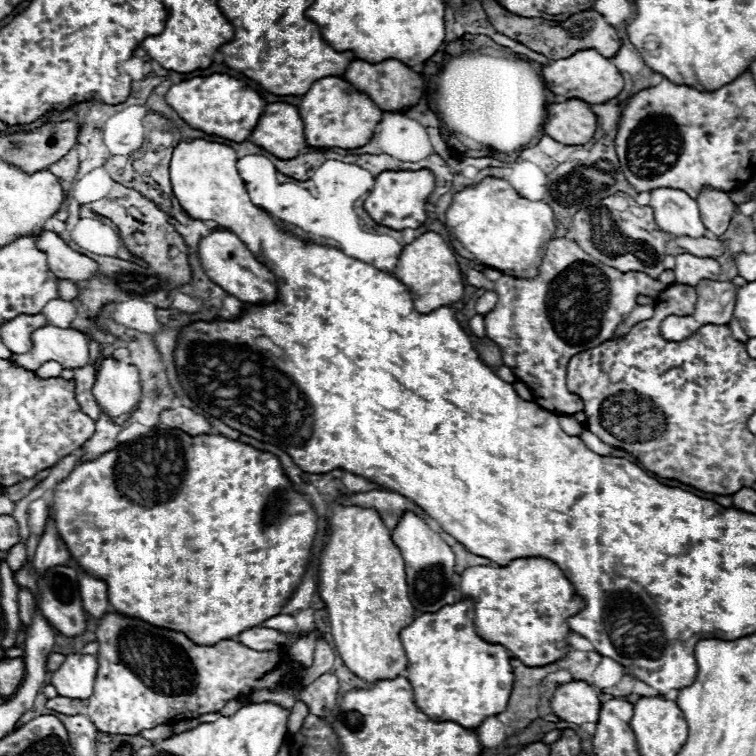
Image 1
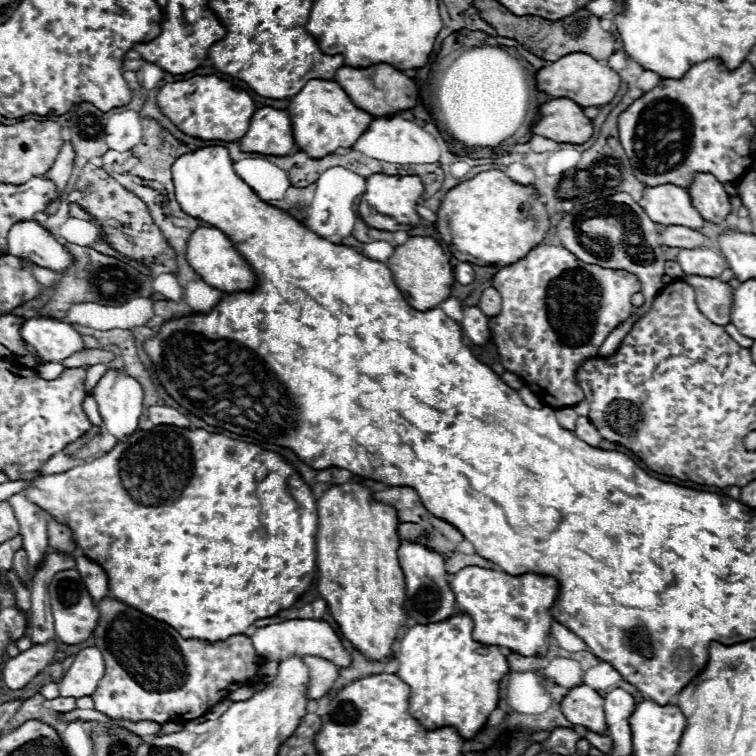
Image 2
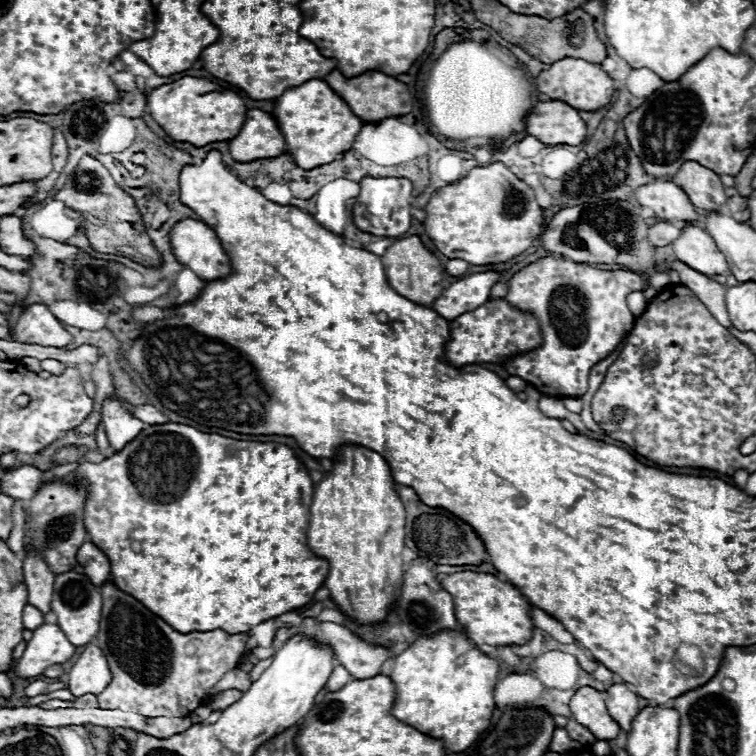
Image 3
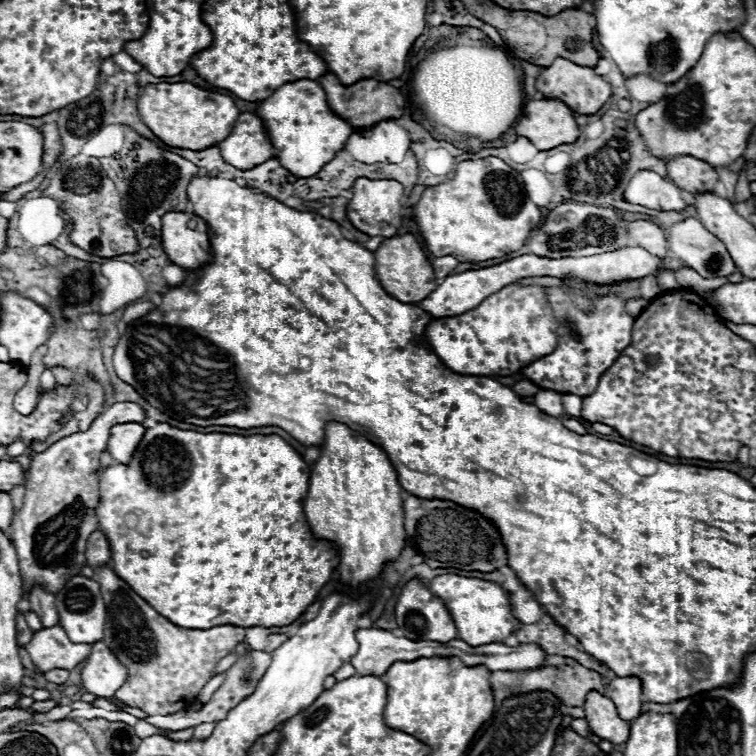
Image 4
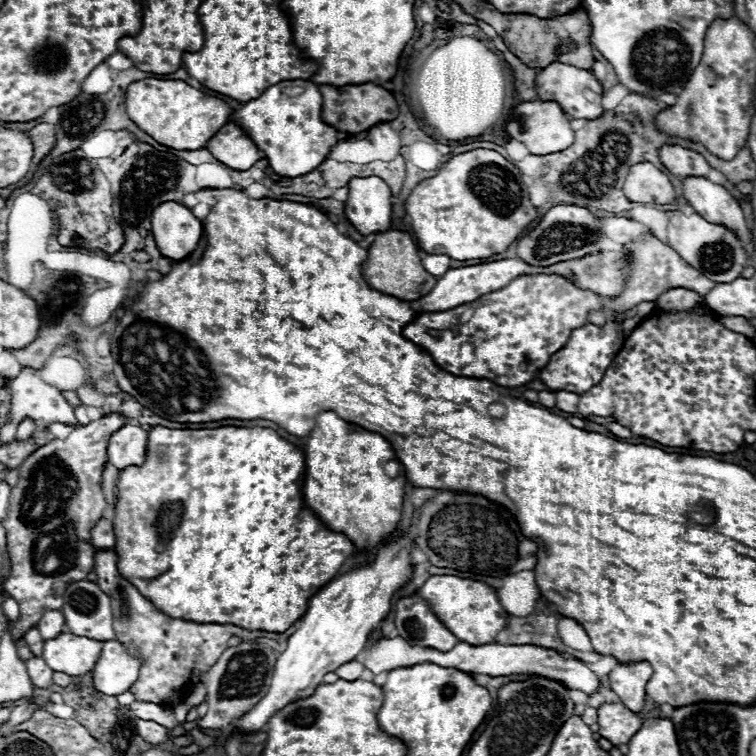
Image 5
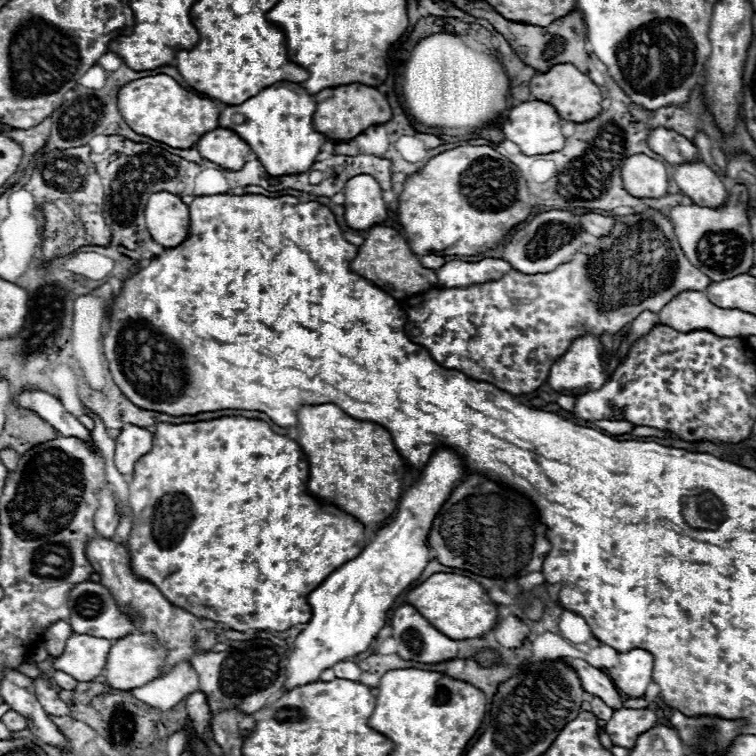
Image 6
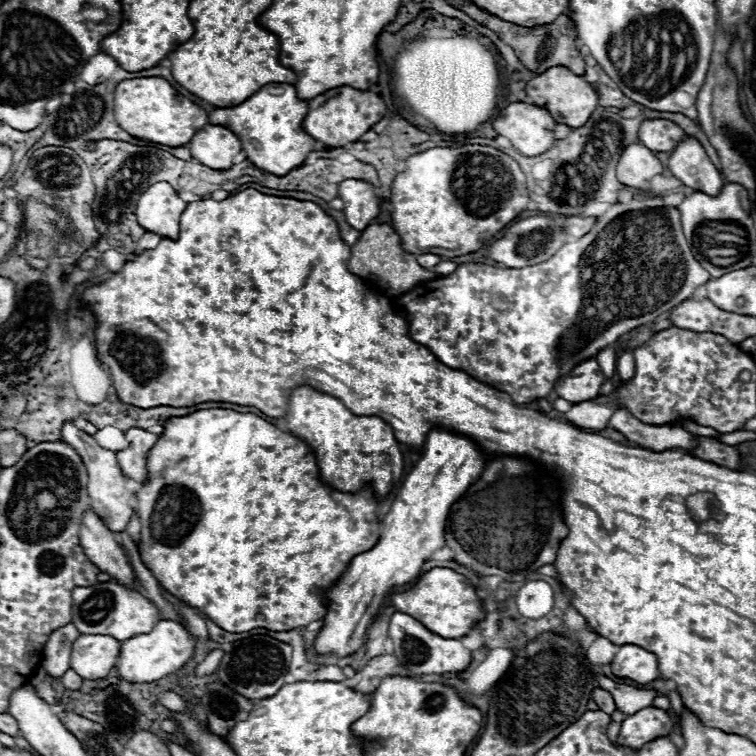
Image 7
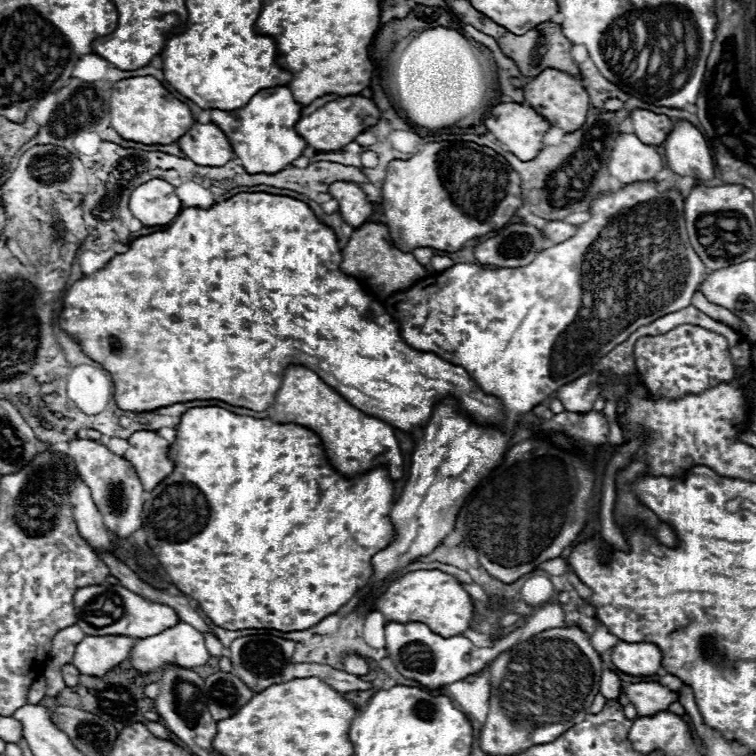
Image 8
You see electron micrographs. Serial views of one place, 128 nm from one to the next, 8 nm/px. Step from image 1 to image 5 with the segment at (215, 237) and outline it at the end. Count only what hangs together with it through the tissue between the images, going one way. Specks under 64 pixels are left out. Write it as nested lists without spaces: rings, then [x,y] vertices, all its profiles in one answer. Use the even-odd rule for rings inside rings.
[[[162,202],[152,212],[152,232],[158,250],[170,260],[186,258],[202,238],[202,224],[190,208],[178,202]]]

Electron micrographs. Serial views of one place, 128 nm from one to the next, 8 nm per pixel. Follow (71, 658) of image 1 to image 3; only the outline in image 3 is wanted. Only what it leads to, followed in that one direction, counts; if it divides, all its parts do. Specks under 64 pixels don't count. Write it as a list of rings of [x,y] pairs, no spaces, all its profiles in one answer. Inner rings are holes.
[[[86,644],[84,652],[78,656],[76,664],[68,672],[68,690],[74,696],[98,696],[110,684],[110,680],[112,674],[104,652],[94,644]]]

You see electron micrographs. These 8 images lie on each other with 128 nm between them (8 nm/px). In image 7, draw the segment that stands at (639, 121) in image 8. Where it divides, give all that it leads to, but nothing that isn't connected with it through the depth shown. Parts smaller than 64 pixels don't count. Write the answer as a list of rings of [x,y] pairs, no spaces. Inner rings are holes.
[[[664,118],[642,120],[638,128],[638,138],[646,148],[654,152],[672,152],[676,144],[684,138],[684,130],[672,120]]]

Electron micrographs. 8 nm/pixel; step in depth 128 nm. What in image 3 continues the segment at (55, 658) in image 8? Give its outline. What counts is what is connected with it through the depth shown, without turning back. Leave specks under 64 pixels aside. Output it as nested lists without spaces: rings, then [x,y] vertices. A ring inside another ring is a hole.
[[[36,552],[26,554],[22,568],[24,568],[24,582],[28,586],[28,604],[36,606],[46,616],[50,612],[54,574],[48,570],[46,562]]]

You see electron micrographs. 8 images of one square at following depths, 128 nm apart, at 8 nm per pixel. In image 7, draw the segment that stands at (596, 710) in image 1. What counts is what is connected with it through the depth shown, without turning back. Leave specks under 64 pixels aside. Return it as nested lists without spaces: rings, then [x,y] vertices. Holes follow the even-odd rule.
[[[642,708],[622,722],[618,744],[638,750],[646,740],[654,740],[654,736],[672,736],[674,726],[676,722],[666,710]]]

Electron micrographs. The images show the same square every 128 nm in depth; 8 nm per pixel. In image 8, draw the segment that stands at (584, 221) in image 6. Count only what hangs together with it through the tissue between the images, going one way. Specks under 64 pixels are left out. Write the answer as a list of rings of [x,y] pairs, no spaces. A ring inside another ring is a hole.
[[[548,222],[544,228],[542,228],[542,234],[552,240],[554,244],[560,244],[564,240],[568,240],[572,234],[576,232],[576,226],[570,226],[570,224],[564,224],[564,222]]]

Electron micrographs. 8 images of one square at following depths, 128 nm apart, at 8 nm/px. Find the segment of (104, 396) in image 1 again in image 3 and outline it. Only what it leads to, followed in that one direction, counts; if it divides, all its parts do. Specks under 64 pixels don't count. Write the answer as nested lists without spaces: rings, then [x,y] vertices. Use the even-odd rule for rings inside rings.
[[[106,400],[102,404],[102,428],[110,446],[120,452],[130,440],[134,440],[134,436],[144,430],[144,422],[130,416],[126,404],[118,400]]]

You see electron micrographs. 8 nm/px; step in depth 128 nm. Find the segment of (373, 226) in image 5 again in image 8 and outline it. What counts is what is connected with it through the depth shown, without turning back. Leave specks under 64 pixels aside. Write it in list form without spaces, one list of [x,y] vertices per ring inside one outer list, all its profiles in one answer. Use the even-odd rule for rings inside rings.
[[[334,182],[330,184],[328,192],[340,204],[340,216],[352,228],[362,226],[372,214],[372,202],[366,194],[352,182]]]

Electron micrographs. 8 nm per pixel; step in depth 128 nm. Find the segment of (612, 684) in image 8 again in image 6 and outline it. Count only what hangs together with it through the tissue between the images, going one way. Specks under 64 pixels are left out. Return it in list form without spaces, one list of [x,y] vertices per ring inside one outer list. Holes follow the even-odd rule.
[[[586,696],[586,700],[590,702],[590,706],[592,706],[592,712],[600,718],[600,722],[606,722],[606,720],[610,720],[610,716],[614,714],[614,710],[606,704],[606,702],[602,702],[598,696]]]

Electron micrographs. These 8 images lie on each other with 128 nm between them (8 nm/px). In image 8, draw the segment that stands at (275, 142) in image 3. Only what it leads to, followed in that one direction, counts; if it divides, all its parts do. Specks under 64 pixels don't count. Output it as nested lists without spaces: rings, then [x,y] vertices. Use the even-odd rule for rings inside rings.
[[[194,122],[176,144],[190,160],[194,160],[194,164],[200,166],[224,166],[234,156],[226,134],[212,122]]]

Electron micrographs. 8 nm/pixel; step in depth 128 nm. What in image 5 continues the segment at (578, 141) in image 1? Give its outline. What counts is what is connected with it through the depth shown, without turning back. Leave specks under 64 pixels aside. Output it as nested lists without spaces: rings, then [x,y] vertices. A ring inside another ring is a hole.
[[[532,100],[532,102],[518,104],[512,110],[510,120],[506,122],[506,132],[512,138],[520,140],[530,150],[530,154],[538,154],[538,156],[566,150],[574,142],[574,132],[570,128],[570,120],[566,118],[566,112],[556,102]]]

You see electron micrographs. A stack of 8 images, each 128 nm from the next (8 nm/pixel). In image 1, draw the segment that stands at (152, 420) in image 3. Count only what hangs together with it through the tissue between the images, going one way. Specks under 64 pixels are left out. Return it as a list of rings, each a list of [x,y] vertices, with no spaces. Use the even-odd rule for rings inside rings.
[[[186,406],[162,410],[160,412],[160,420],[162,420],[164,426],[180,428],[180,430],[184,430],[190,436],[198,436],[198,434],[208,434],[210,432],[208,420],[202,414],[186,408]]]

